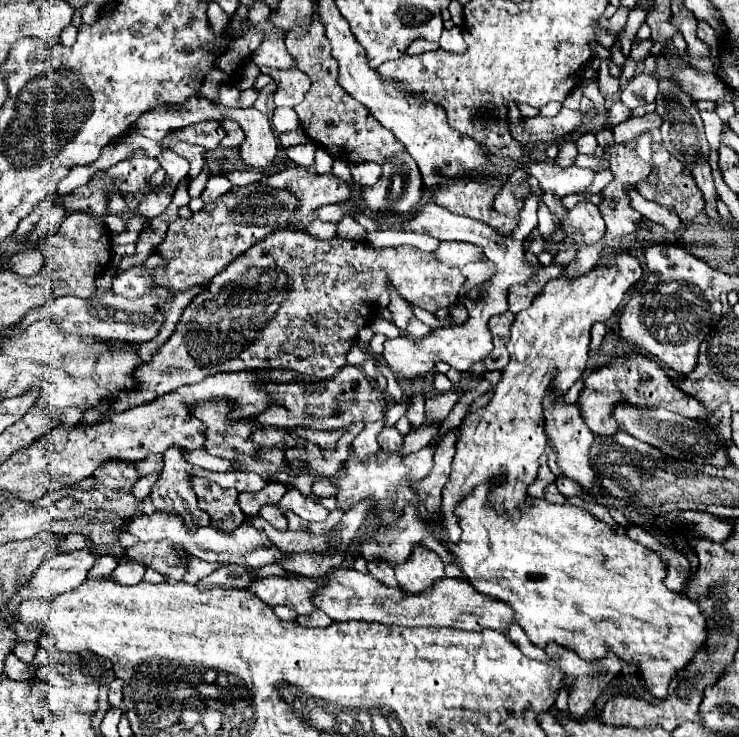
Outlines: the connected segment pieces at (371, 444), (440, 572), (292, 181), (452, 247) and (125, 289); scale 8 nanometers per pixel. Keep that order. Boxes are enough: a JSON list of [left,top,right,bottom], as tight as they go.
[[353,418,384,463],[395,547,445,593],[261,167,353,229],[435,241,483,269],[113,255,167,299]]

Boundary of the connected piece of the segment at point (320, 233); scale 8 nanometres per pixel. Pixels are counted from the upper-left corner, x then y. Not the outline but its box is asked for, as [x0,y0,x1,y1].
[305,219,337,239]

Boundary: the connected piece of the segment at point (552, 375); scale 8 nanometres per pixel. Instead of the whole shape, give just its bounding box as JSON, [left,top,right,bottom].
[441,253,643,543]

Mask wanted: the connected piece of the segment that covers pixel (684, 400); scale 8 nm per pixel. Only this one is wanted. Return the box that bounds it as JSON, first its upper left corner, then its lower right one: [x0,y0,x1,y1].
[579,355,723,437]

